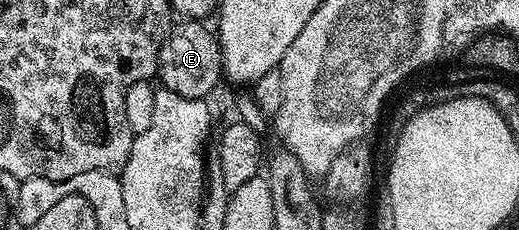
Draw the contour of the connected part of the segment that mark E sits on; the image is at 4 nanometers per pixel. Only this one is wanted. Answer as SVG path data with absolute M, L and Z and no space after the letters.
M180 20L168 33L159 49L157 81L162 88L189 99L207 99L223 77L223 60L214 32L206 29L203 21Z

